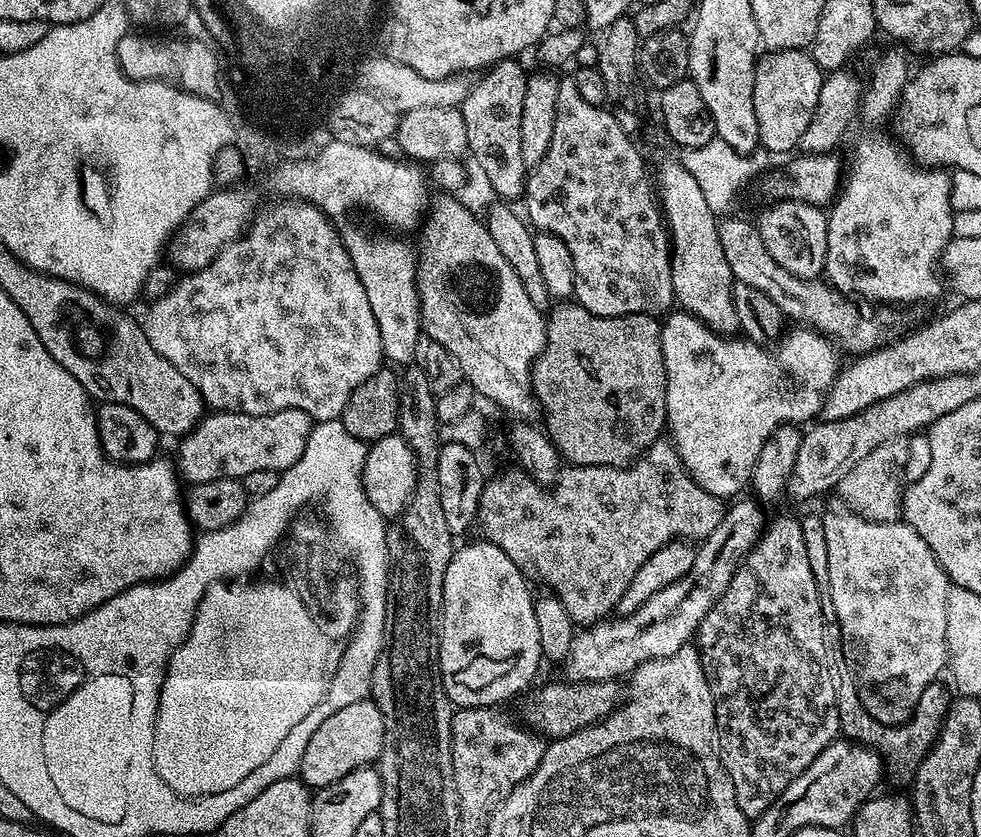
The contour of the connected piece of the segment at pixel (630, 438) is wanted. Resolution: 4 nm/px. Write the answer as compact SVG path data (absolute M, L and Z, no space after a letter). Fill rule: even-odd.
M560 302L557 304L560 305L556 309L553 307L547 313L546 327L548 333L546 334L544 349L541 350L540 356L532 364L532 393L536 395L536 402L539 411L542 413L542 420L544 416L543 427L552 439L552 444L560 452L561 461L567 462L569 465L627 468L629 464L641 459L654 441L661 439L666 428L668 419L668 411L666 410L668 375L666 374L664 355L662 354L661 321L655 316L648 315L647 312L631 312L625 316L599 316L598 314L590 314L590 310L586 310L582 305L575 302Z

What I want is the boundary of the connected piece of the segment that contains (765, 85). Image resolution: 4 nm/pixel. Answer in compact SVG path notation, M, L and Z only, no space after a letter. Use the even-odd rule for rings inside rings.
M768 50L757 59L754 114L758 114L760 144L769 152L788 152L799 145L806 126L810 126L810 118L814 118L814 106L818 106L818 94L824 85L824 77L825 73L808 50Z

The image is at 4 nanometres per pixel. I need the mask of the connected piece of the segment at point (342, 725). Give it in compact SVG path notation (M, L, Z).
M369 698L362 702L350 702L350 706L332 708L330 718L314 730L306 751L300 759L299 779L309 789L319 790L346 778L359 768L367 768L379 761L384 749L384 719L375 700Z

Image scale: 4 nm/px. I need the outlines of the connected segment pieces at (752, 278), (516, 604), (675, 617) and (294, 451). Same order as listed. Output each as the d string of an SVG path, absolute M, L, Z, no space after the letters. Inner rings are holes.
M724 218L720 220L720 241L722 242L722 254L726 254L726 262L730 265L733 281L746 283L747 286L762 291L766 297L770 298L774 305L781 309L783 315L792 322L799 322L801 325L807 326L820 333L821 336L831 338L845 353L854 352L853 354L868 353L875 348L880 347L889 339L888 327L895 322L895 311L892 310L876 310L880 312L871 312L871 307L861 306L855 299L849 298L845 293L839 292L837 288L833 288L831 284L823 279L803 280L794 274L790 274L788 270L782 270L782 266L778 266L778 262L774 262L774 258L770 258L770 250L766 250L766 244L762 242L760 229L755 223L752 224L748 220L728 220L732 218Z
M483 538L477 539L477 544L468 544L465 548L457 547L452 554L452 561L446 566L446 574L442 582L442 598L444 607L442 609L442 619L440 621L440 680L444 683L444 689L449 700L456 708L491 708L500 706L503 700L508 700L511 696L516 696L532 679L536 676L536 671L542 665L540 654L540 643L538 642L538 618L534 618L534 595L528 587L530 581L521 572L520 568L506 550L494 546L490 541Z
M740 498L725 511L718 530L710 534L696 548L694 566L686 570L678 582L670 582L658 594L654 594L628 616L605 618L599 624L587 625L577 631L570 646L570 654L563 660L562 668L569 681L615 680L631 677L634 669L651 660L670 658L678 650L689 647L698 626L706 614L726 594L726 586L748 556L749 550L760 541L760 533L766 527L766 515L755 499Z
M297 408L278 410L265 416L213 411L211 414L205 415L193 432L186 433L179 441L180 449L177 450L176 456L174 455L174 463L179 475L189 485L214 482L214 478L223 476L243 478L253 470L274 470L282 473L290 466L294 466L294 462L298 462L298 458L302 458L302 450L306 450L306 442L312 433L313 423L312 417Z

